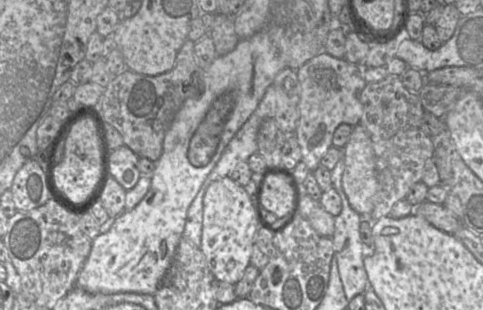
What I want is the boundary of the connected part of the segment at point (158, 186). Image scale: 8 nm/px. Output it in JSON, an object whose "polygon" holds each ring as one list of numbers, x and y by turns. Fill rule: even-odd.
{"polygon":[[264,29,248,39,241,39,233,51,218,56,207,69,202,69,202,92,197,98,184,102,168,128,148,193,135,208,114,218,110,229,92,241,91,252,77,277,76,287,90,293,155,294,182,238,191,203,229,142,254,113,277,74,285,68,285,62]]}

